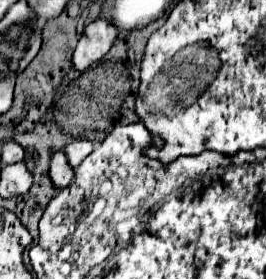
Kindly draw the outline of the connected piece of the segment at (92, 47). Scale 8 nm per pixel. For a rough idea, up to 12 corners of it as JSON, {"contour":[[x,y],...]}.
{"contour":[[107,19],[89,23],[73,51],[73,69],[101,61],[117,39]]}

